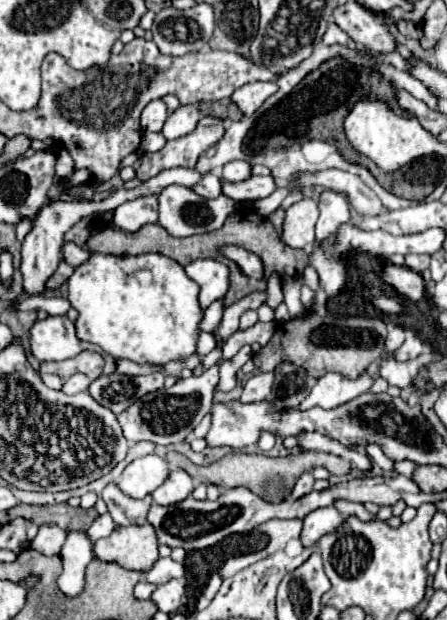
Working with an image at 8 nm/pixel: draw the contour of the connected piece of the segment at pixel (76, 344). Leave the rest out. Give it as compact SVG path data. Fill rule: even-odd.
M65 315L47 317L45 321L35 321L29 335L31 335L33 355L39 361L63 361L63 359L71 359L73 355L79 355L85 349L91 349L105 359L103 375L115 373L117 361L109 353L105 353L101 347L81 341L75 333L75 323L69 321Z

